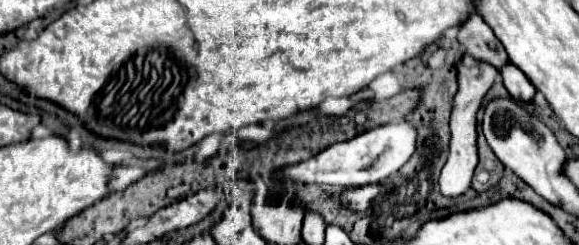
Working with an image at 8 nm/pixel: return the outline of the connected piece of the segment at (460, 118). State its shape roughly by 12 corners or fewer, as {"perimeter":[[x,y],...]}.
{"perimeter":[[457,62],[451,150],[443,196],[471,188],[477,166],[477,110],[497,68]]}

